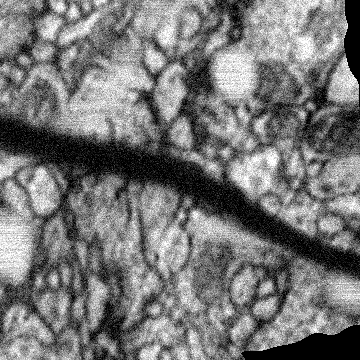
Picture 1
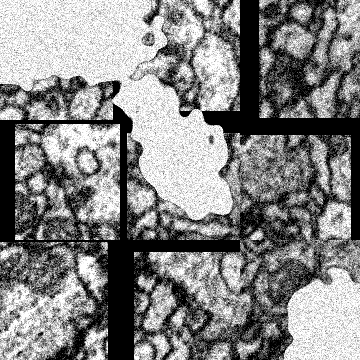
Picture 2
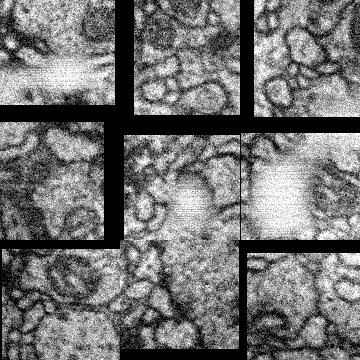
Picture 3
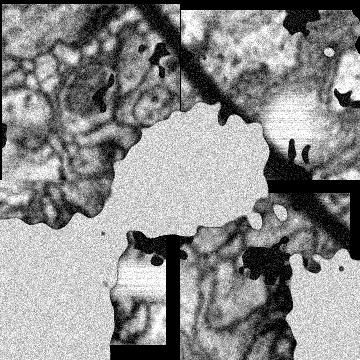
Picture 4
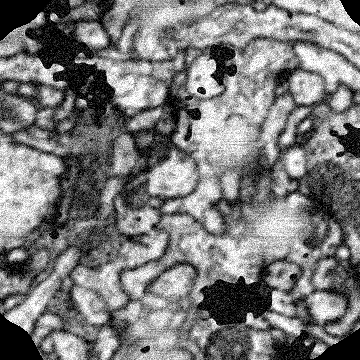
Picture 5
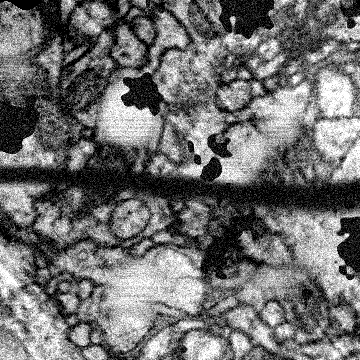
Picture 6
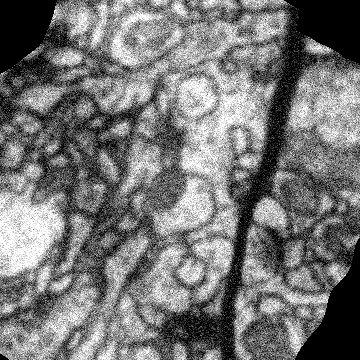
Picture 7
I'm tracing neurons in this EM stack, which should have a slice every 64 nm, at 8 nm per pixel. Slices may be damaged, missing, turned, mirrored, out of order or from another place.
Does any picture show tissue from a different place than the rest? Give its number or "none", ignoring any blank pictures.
none

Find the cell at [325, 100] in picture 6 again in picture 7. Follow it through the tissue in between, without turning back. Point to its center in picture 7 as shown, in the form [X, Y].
[149, 357]

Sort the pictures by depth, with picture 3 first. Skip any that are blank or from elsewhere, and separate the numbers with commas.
3, 1, 2, 4, 7, 5, 6

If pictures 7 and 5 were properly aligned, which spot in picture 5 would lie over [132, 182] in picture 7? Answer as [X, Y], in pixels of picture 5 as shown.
[115, 176]

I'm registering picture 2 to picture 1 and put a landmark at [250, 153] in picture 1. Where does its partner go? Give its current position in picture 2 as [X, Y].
[94, 215]

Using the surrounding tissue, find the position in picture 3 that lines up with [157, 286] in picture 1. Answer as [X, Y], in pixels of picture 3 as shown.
[286, 264]

